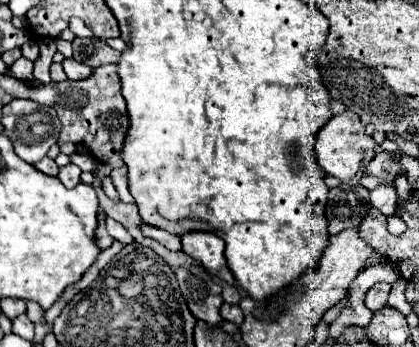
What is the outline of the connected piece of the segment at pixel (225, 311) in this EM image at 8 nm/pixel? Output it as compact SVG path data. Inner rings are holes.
M224 303L224 305L220 307L220 315L222 315L226 321L232 321L234 325L240 325L240 323L242 323L242 311L240 311L240 307L236 307L236 305Z

